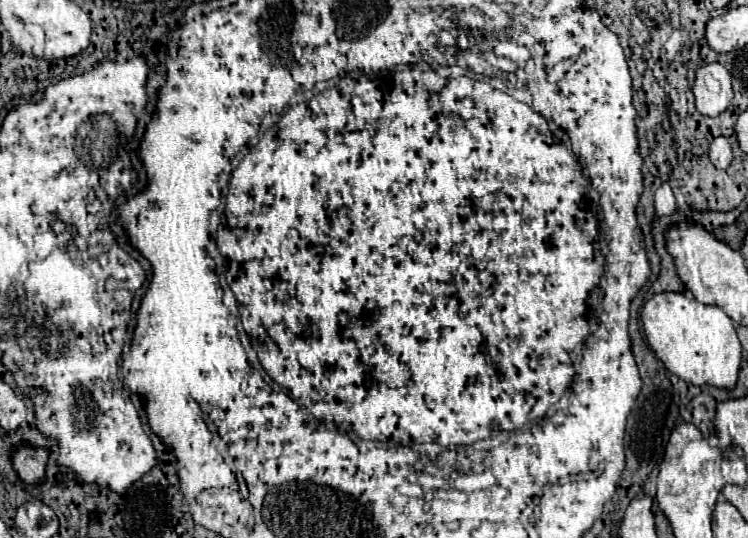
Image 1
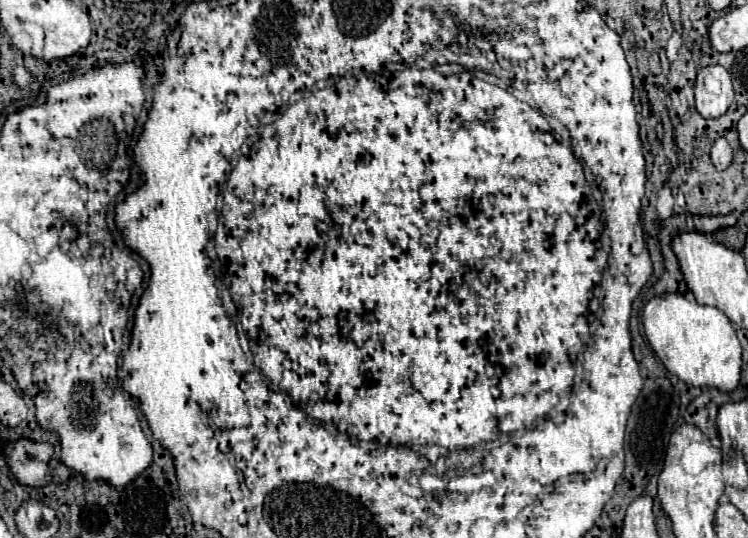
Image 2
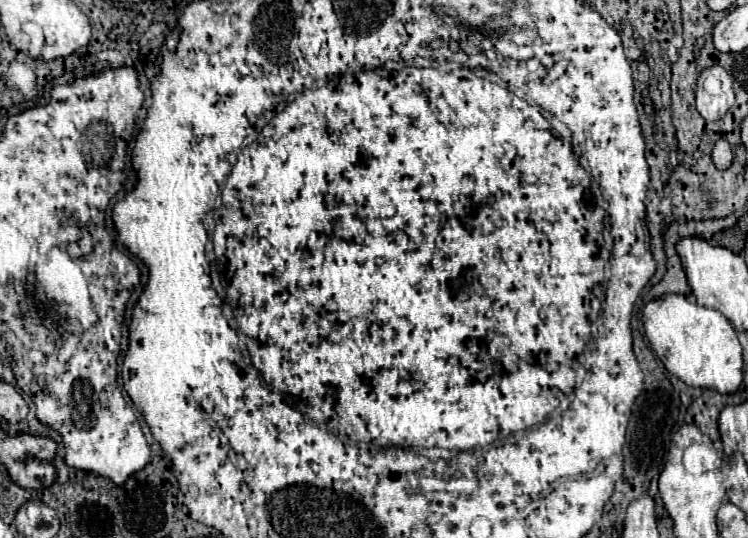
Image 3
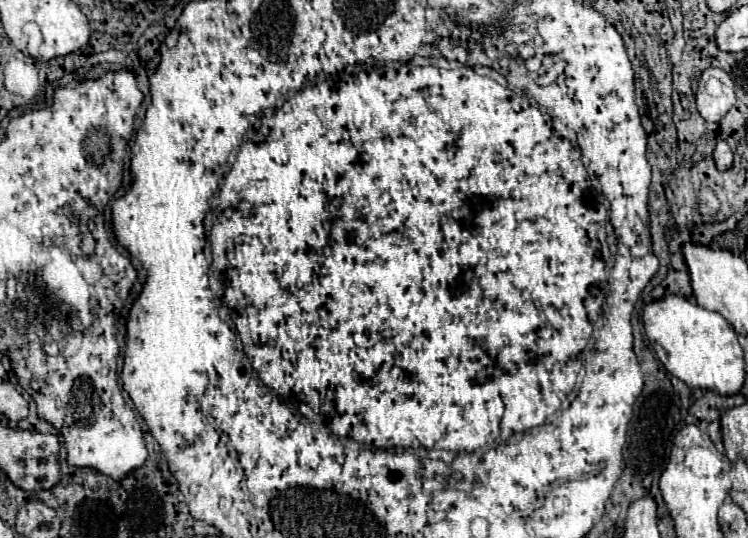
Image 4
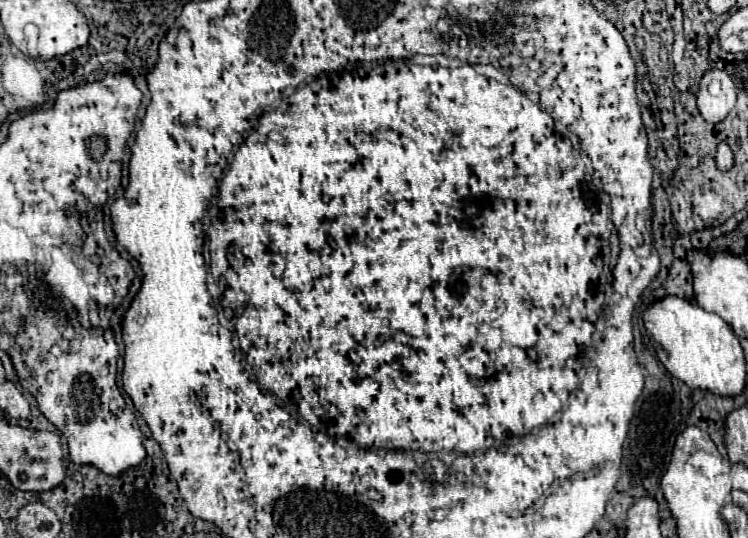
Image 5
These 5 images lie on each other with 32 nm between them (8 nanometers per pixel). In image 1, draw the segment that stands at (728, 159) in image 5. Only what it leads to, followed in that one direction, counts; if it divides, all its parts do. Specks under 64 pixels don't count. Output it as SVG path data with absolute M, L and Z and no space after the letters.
M716 138L712 144L710 144L710 160L716 168L728 168L730 162L732 162L732 148L728 144L726 138Z

